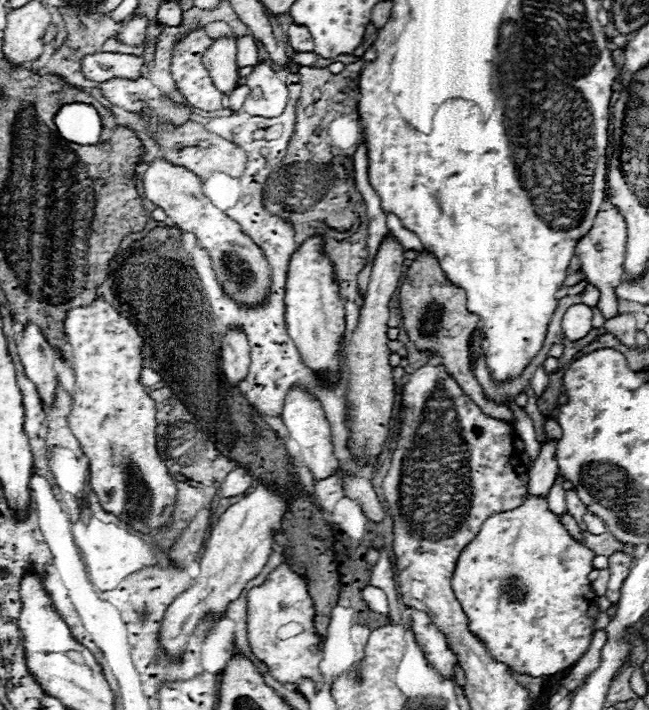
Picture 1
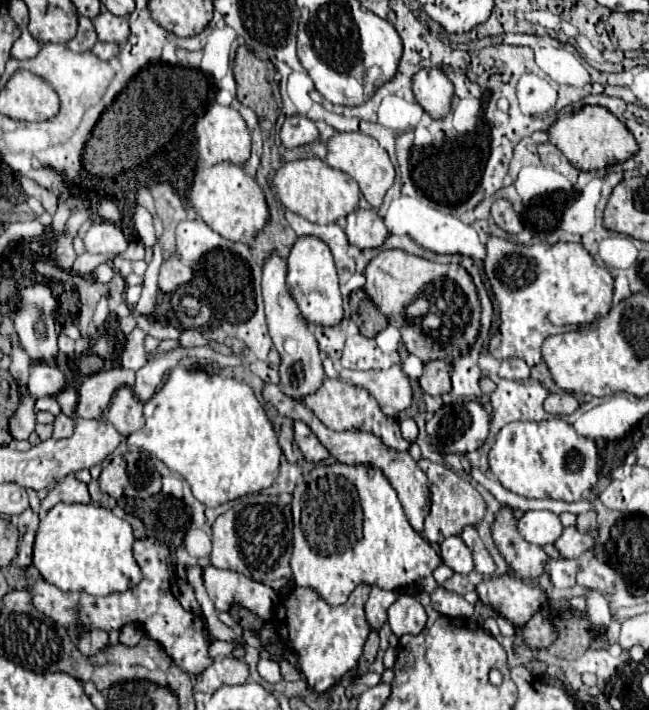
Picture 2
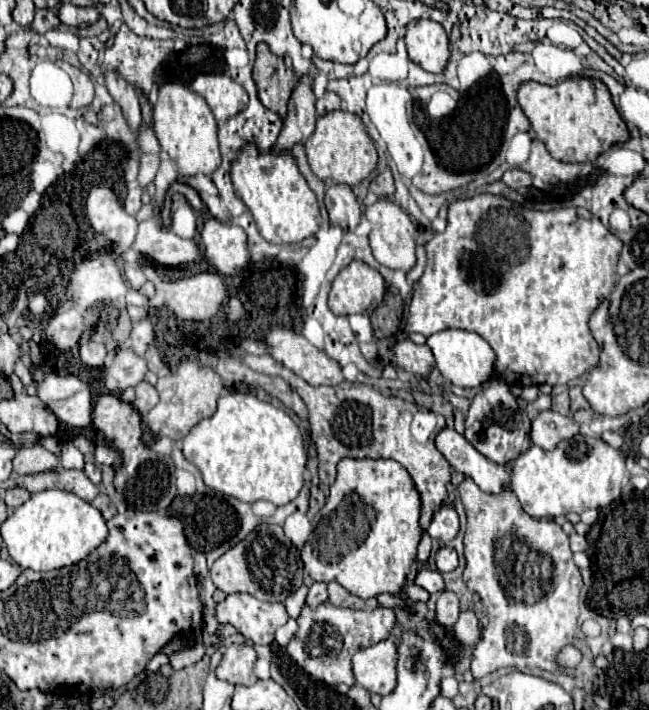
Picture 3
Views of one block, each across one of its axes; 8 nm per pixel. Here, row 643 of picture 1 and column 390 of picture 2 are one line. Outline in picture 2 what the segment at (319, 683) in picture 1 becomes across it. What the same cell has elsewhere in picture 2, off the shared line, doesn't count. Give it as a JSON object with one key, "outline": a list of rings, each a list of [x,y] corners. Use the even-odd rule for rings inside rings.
{"outline":[[[382,250],[368,262],[364,276],[366,294],[390,320],[390,324],[400,330],[408,352],[416,354],[422,362],[436,358],[454,360],[474,344],[480,330],[480,302],[468,272],[460,264],[438,264],[412,256],[404,250]],[[418,298],[424,298],[430,304],[428,312],[440,318],[440,328],[424,328],[422,318],[406,314],[406,308]]]}

